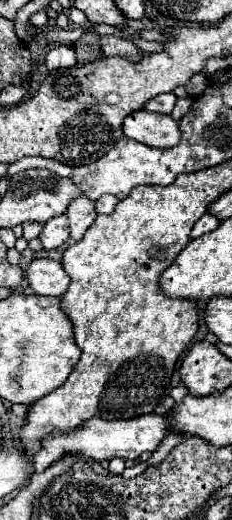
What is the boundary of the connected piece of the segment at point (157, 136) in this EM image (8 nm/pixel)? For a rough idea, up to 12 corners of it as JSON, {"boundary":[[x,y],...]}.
{"boundary":[[131,112],[123,122],[127,138],[171,148],[179,124],[165,114]]}

